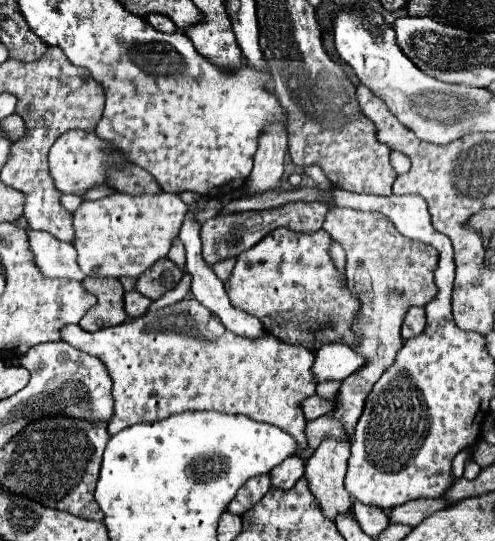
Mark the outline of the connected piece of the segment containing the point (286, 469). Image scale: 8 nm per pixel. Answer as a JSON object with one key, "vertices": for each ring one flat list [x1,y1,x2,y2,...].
{"vertices":[[293,455,287,457,281,465,273,467,269,471,271,477,271,489,279,489,279,491,289,491,301,477,303,477,303,461,301,457]]}

